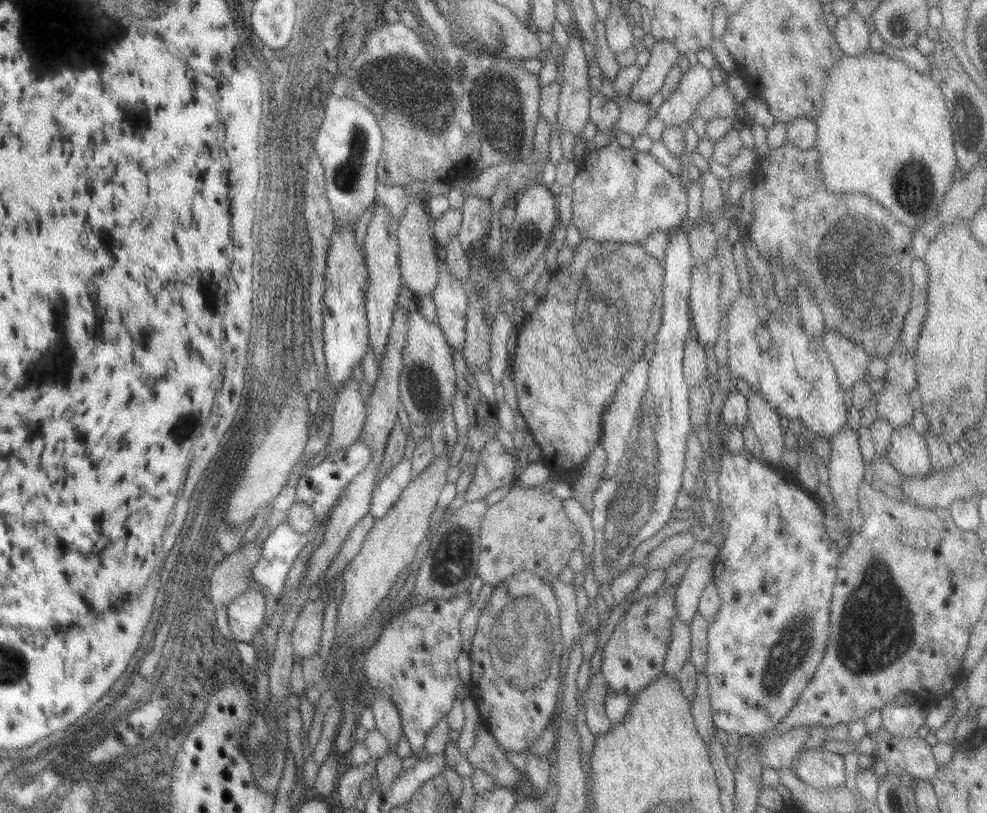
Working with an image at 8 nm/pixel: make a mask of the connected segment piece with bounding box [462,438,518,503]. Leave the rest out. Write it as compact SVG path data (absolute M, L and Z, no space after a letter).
M496 438L489 439L479 451L471 483L462 498L465 503L483 500L496 488L512 486L517 473L516 454L506 452Z

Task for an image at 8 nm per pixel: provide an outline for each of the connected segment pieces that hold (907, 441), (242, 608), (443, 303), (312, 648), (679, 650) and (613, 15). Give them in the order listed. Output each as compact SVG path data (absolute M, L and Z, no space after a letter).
M911 425L892 429L884 461L903 477L924 478L931 473L925 439Z
M246 588L241 594L235 596L226 608L227 625L234 641L251 644L255 633L264 627L265 596L257 592L255 588Z
M438 259L437 283L431 291L435 305L436 325L440 328L450 348L460 350L464 343L465 310L468 299L465 286L451 277L444 259Z
M306 599L289 635L291 652L297 660L311 656L319 650L324 608L320 599Z
M676 617L670 625L671 638L667 643L666 655L662 664L663 675L676 678L685 661L690 659L690 633L688 626Z
M619 4L617 6L610 6L610 12L603 23L605 25L607 47L611 53L618 54L619 52L626 52L627 49L632 48L631 42L634 36L631 30L633 29L628 25Z

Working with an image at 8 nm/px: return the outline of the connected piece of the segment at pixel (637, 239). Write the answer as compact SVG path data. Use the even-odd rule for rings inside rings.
M614 138L609 144L593 150L578 161L577 173L571 185L571 226L577 228L580 238L591 240L641 244L642 240L653 231L673 232L682 226L686 216L686 189L680 185L679 176L671 174L667 168L657 162L649 153L641 153L633 148L623 149Z

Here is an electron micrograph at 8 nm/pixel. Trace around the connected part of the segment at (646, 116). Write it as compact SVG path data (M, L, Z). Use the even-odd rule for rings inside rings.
M633 101L620 105L618 112L619 117L612 131L616 134L627 134L633 140L645 133L645 124L653 115L646 103Z

